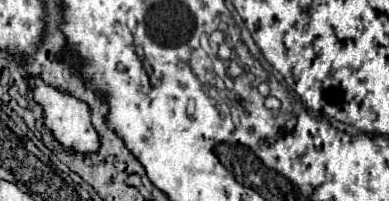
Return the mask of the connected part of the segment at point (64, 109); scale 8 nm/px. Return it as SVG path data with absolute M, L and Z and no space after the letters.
M31 77L29 85L31 85L31 91L33 91L33 99L39 105L43 105L45 125L53 131L53 135L57 137L57 141L61 145L65 145L65 147L69 147L77 153L93 153L93 151L99 149L99 137L97 137L97 131L91 125L89 107L83 101L79 101L79 99L75 99L75 97L71 97L71 95L59 91L59 89L45 85L39 77Z

